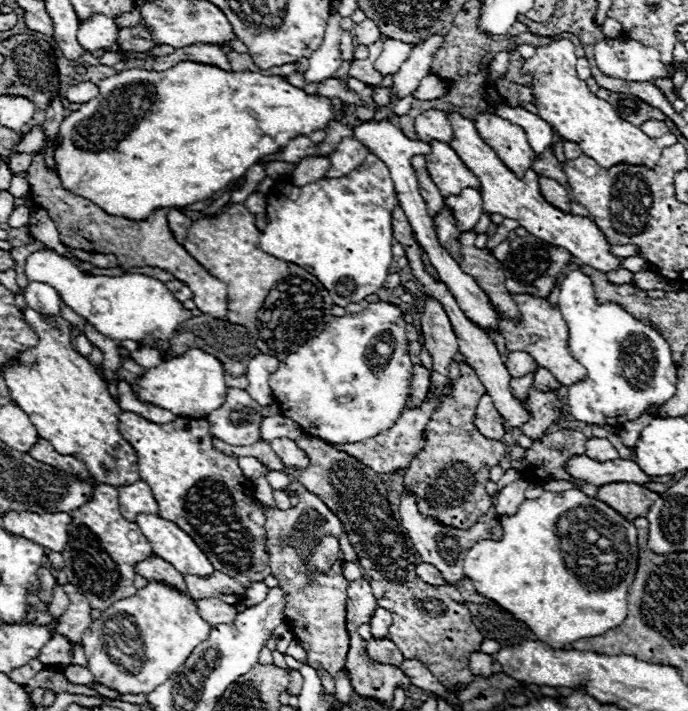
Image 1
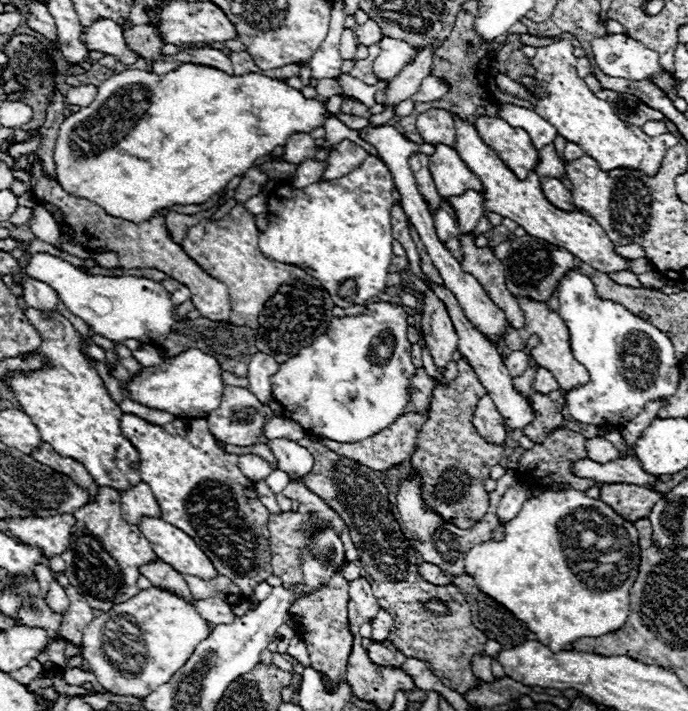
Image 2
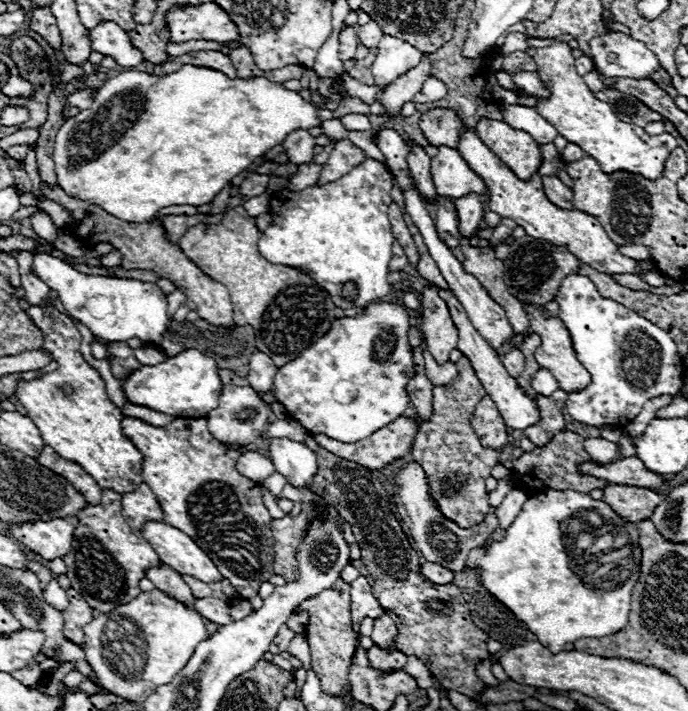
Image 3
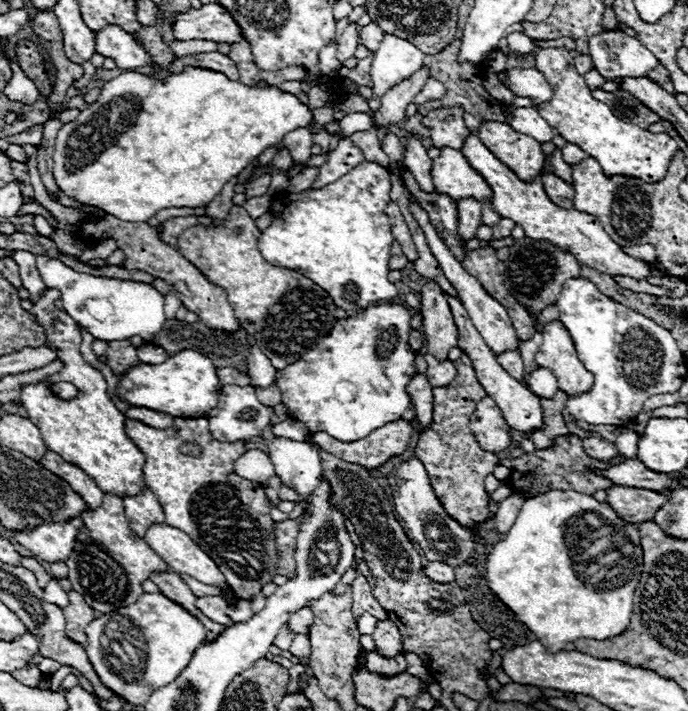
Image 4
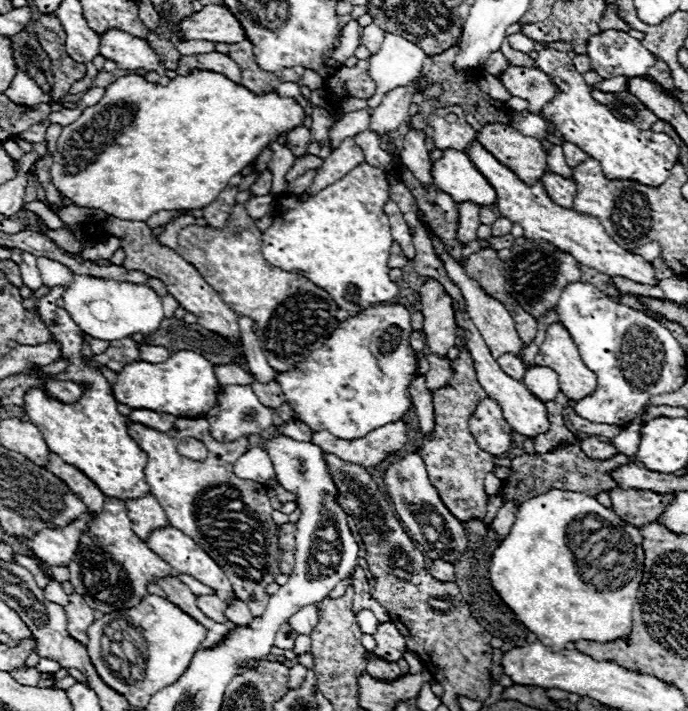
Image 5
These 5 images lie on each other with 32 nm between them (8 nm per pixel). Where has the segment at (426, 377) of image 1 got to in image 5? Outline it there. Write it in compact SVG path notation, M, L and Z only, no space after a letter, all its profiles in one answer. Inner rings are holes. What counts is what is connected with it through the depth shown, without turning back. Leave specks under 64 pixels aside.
M424 376L414 378L408 386L408 392L410 392L412 406L416 410L422 434L430 434L434 426L434 408L432 408L432 392L426 388L426 378Z

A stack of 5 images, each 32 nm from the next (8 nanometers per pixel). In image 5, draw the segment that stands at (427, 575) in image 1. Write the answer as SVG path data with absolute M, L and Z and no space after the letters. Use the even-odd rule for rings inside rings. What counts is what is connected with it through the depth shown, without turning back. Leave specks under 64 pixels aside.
M434 560L434 562L428 566L428 572L430 572L436 580L440 580L440 582L452 582L452 578L454 578L454 568L452 568L448 562L444 562L444 560Z

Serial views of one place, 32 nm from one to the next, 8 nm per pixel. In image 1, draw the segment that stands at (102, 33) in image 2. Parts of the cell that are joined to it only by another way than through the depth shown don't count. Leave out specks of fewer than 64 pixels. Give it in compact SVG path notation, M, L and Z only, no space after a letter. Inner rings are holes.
M94 14L86 22L78 22L78 42L84 50L98 50L104 48L106 52L116 52L116 28L112 18L106 18L102 14Z

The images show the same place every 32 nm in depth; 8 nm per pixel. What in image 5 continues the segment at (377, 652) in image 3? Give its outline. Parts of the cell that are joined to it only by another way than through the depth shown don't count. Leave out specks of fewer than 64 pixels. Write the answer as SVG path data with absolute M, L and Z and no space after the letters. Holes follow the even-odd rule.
M376 654L368 656L368 672L376 674L376 678L384 678L384 680L392 680L400 674L408 674L408 664L404 658L396 660L396 662L388 662Z

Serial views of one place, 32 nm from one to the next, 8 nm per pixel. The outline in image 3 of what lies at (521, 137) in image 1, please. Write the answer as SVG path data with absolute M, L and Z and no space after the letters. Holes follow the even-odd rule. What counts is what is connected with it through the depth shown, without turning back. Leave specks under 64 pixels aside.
M480 118L478 124L476 124L476 134L480 134L480 140L482 140L486 146L492 146L492 152L494 152L518 178L530 178L532 174L536 174L538 166L542 164L540 148L538 148L538 144L530 138L530 134L526 134L524 130L516 130L516 128L508 126L504 120Z

